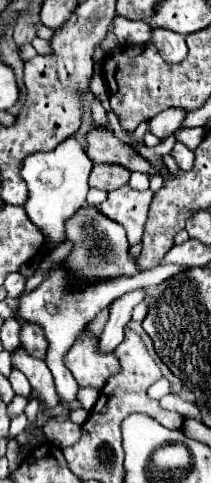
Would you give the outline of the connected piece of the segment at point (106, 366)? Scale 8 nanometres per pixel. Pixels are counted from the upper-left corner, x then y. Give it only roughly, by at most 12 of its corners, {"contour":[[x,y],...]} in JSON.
{"contour":[[84,330],[66,366],[78,384],[100,388],[116,374],[112,354],[96,354]]}

